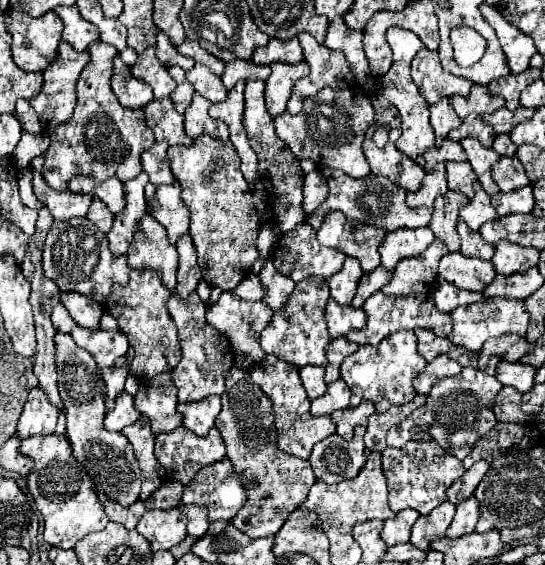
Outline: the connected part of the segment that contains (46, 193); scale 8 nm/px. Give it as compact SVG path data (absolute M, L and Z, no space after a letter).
M34 172L34 194L36 198L52 212L54 220L72 220L72 218L84 218L88 214L88 208L92 204L92 196L88 194L72 194L72 192L58 192L52 190L42 174Z

